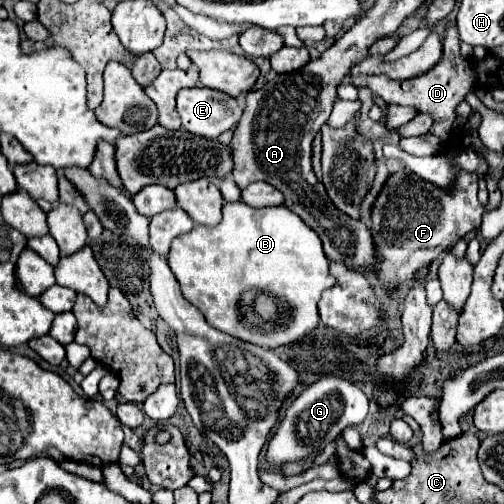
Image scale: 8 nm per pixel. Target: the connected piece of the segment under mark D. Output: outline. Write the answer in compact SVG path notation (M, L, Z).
M452 20L446 22L442 46L444 46L444 50L442 50L440 62L436 64L436 68L432 68L432 72L426 72L424 76L418 76L414 80L404 80L404 82L390 80L388 76L360 76L360 78L352 76L352 84L370 88L370 90L374 90L374 94L380 94L384 100L388 100L392 104L410 106L416 112L430 114L434 118L432 134L436 134L442 140L448 140L450 128L456 120L456 106L464 100L464 96L468 92L472 92L476 88L476 76L472 74L472 70L468 70L466 60L460 56L460 38L456 34L456 24Z

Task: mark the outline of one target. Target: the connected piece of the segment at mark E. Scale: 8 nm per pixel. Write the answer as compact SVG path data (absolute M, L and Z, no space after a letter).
M194 86L180 90L178 112L184 130L214 140L238 124L242 106L228 94L204 86Z

